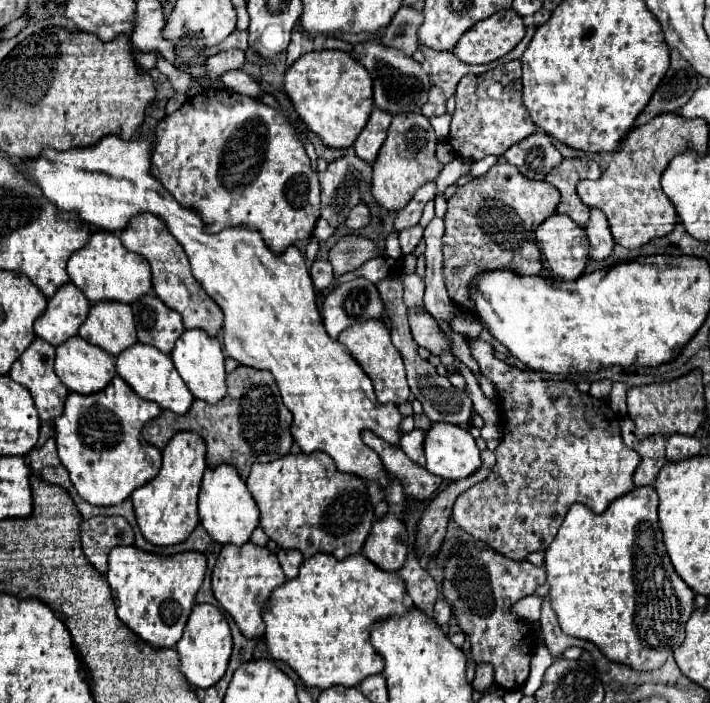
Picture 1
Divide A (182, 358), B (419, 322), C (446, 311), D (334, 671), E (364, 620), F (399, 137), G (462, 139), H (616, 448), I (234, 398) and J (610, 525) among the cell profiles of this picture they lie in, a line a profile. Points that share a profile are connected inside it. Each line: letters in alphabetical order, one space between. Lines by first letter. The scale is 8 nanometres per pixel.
A
B
C
D E
F
G
H
I
J

